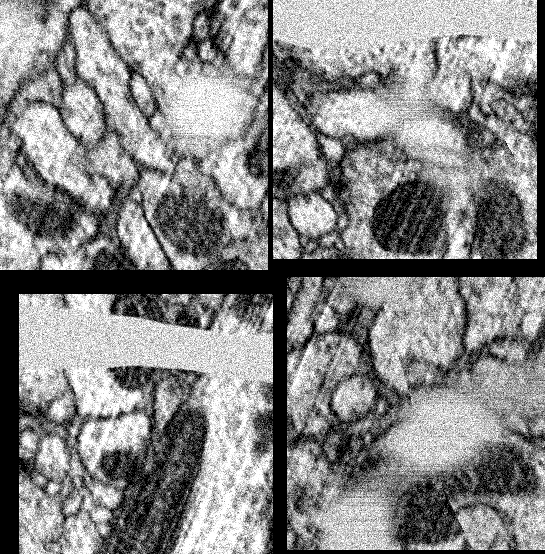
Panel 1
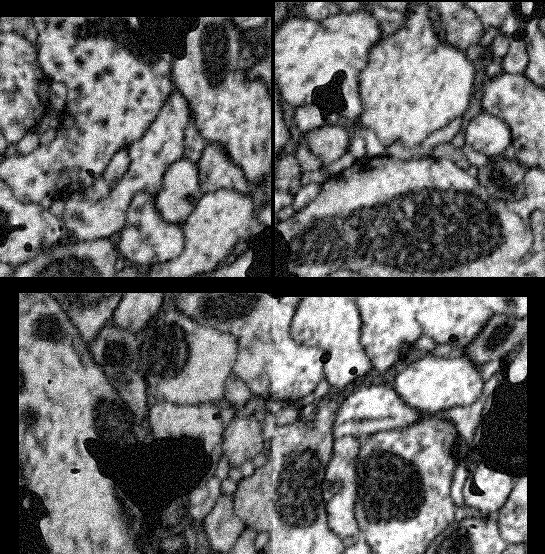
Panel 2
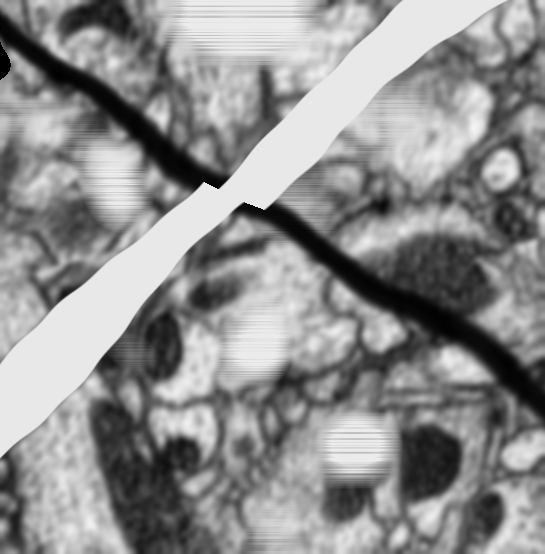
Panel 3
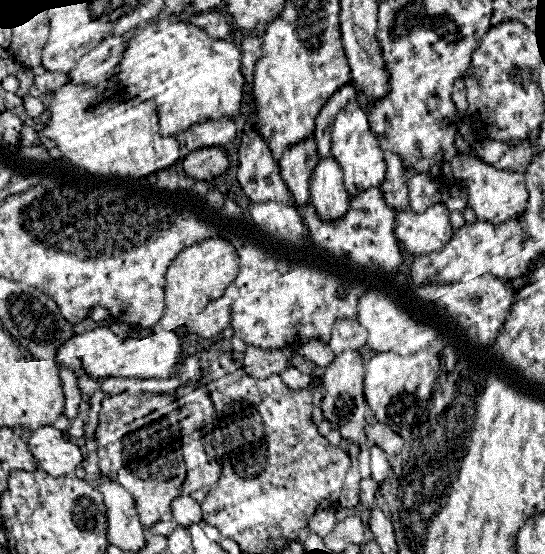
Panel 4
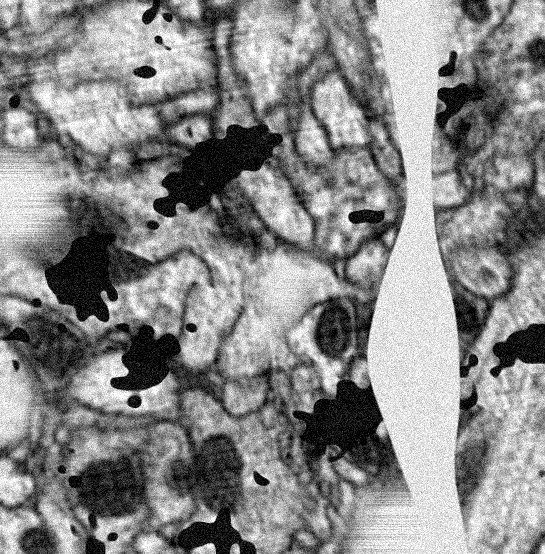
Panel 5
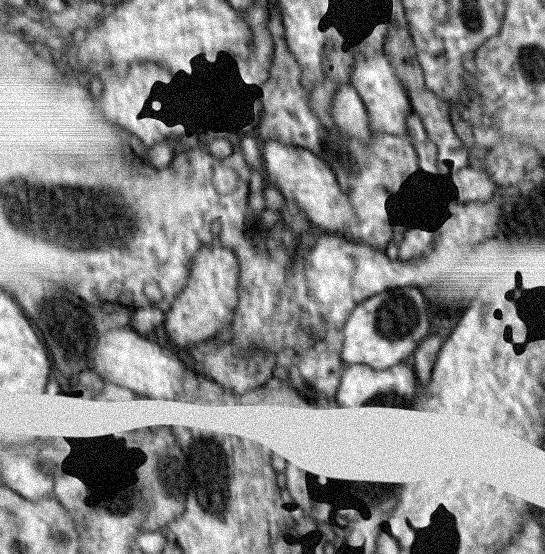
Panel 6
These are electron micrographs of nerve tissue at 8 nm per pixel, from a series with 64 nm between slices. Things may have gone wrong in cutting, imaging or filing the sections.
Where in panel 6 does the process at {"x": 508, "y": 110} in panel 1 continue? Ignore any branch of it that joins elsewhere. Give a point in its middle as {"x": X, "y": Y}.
{"x": 238, "y": 372}

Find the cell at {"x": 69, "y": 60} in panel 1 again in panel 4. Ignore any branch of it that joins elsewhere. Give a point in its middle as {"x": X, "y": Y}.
{"x": 324, "y": 125}

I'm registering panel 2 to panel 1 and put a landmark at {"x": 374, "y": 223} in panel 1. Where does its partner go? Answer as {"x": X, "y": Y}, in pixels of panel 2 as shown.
{"x": 423, "y": 493}

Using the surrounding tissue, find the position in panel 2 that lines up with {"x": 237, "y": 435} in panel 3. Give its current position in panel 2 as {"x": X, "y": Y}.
{"x": 237, "y": 436}

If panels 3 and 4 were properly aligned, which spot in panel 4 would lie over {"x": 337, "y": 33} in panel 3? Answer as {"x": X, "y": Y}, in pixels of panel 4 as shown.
{"x": 179, "y": 58}

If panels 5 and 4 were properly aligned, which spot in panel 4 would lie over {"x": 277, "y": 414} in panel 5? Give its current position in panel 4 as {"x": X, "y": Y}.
{"x": 307, "y": 374}

